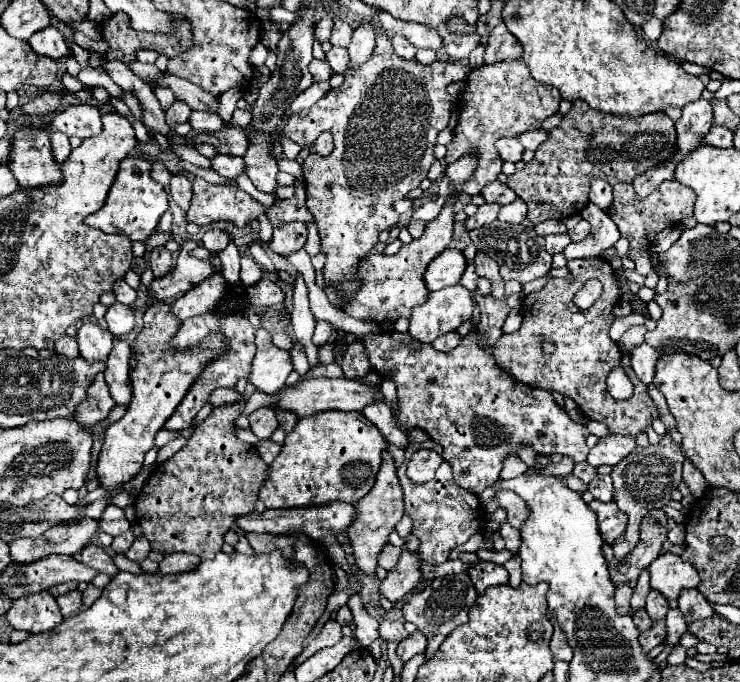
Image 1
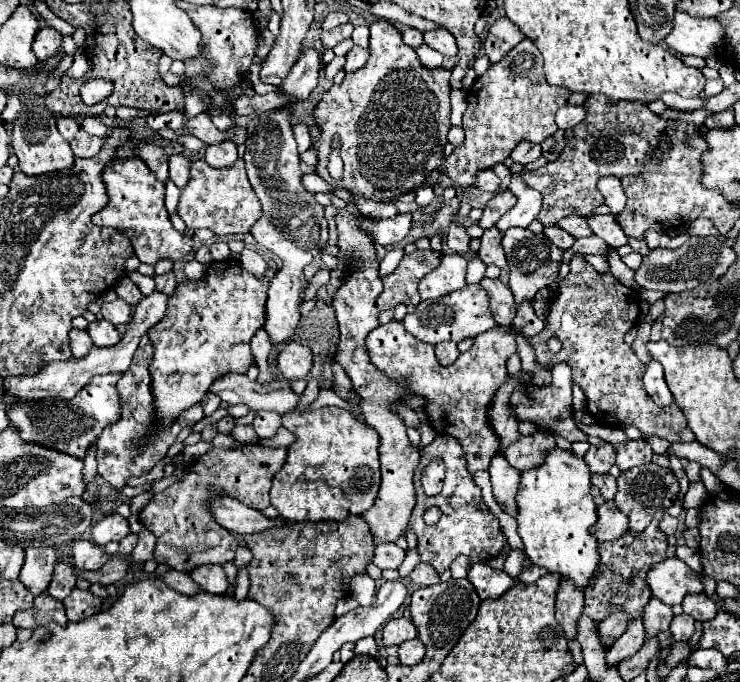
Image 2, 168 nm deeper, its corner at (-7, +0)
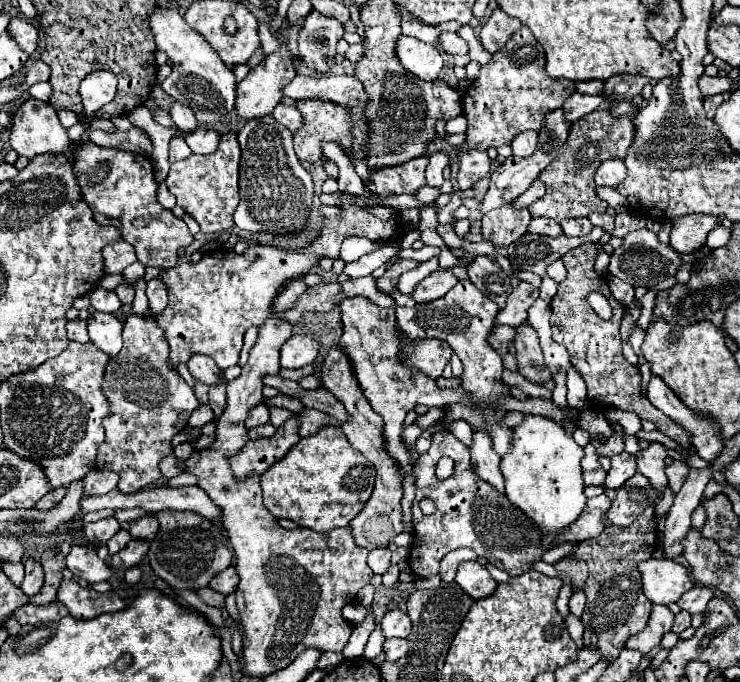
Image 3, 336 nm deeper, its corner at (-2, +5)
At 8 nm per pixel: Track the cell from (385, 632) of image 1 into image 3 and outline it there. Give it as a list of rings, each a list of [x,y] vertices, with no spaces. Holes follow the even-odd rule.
[[[400,609],[388,611],[384,615],[384,619],[380,621],[380,625],[382,625],[382,631],[384,631],[386,639],[390,639],[390,637],[408,637],[410,629],[412,629],[410,617]]]

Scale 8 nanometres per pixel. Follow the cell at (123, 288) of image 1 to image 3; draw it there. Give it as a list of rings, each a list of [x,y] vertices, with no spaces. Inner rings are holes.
[[[120,283],[114,293],[118,295],[118,299],[124,303],[124,305],[130,305],[134,301],[134,287],[130,283]]]

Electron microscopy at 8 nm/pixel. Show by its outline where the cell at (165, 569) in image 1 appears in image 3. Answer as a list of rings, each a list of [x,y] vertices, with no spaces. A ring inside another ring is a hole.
[[[228,567],[228,569],[220,571],[220,573],[214,575],[212,581],[210,581],[210,589],[218,591],[218,593],[222,593],[222,595],[232,593],[236,587],[238,587],[238,573],[236,573],[234,567]]]

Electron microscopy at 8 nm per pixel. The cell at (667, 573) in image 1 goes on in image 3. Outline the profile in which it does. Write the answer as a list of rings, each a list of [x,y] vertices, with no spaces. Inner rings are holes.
[[[646,559],[638,565],[644,595],[658,605],[676,603],[682,593],[692,589],[688,569],[676,559]]]

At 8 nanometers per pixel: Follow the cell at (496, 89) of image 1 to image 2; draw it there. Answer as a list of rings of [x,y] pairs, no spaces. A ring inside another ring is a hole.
[[[529,38],[519,42],[501,62],[491,64],[489,70],[479,76],[473,88],[467,92],[469,106],[463,116],[465,142],[445,158],[447,176],[455,186],[469,188],[473,186],[479,170],[503,162],[521,140],[543,142],[545,138],[553,136],[557,132],[555,114],[567,104],[569,94],[571,92],[567,92],[567,88],[555,88],[547,84],[543,56],[537,46]]]

